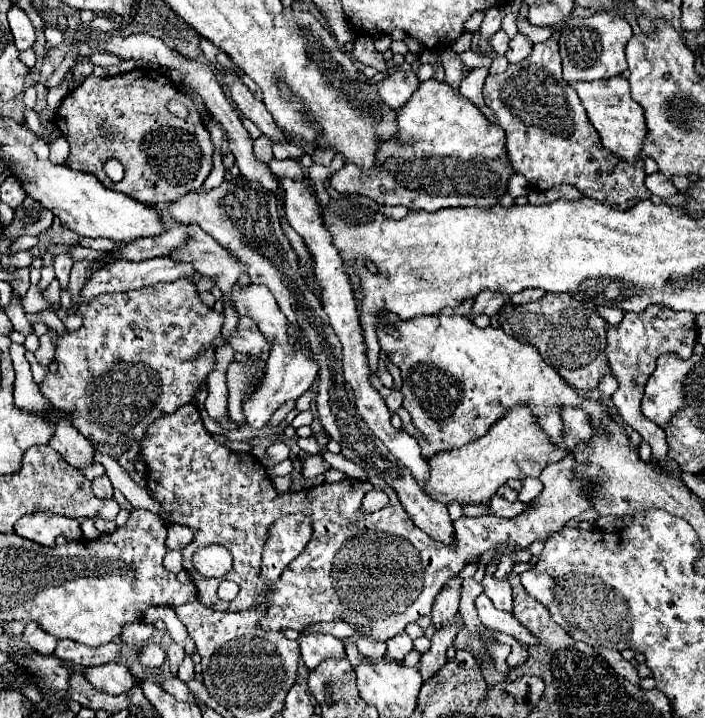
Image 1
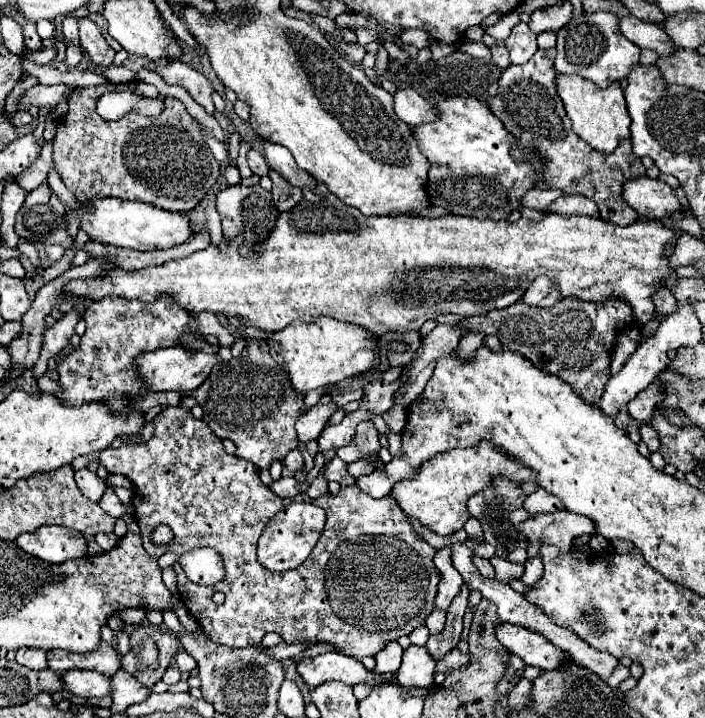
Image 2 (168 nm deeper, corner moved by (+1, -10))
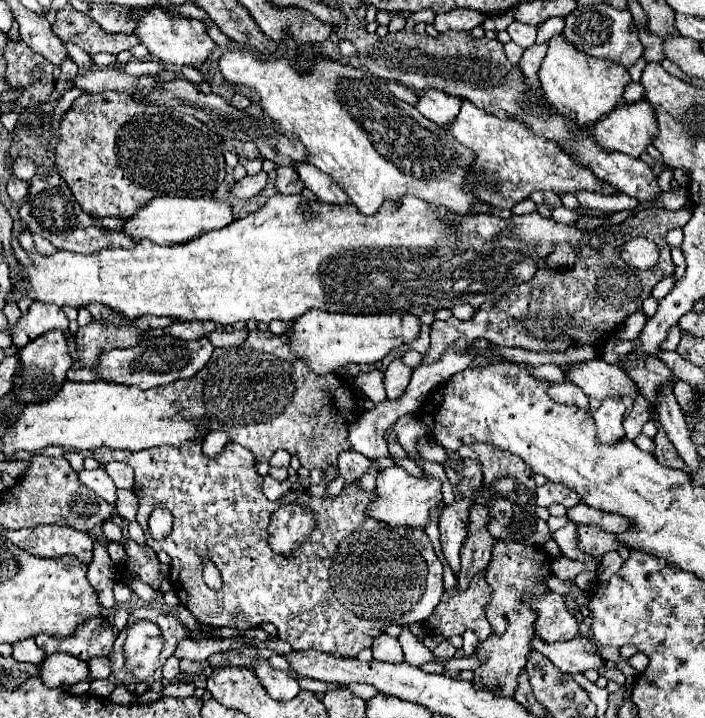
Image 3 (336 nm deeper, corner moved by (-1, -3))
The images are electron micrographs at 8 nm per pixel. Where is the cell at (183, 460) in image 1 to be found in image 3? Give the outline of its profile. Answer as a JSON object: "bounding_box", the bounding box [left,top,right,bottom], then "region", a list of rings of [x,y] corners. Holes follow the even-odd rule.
{"bounding_box":[93,436,443,656],"region":[[[203,436],[195,438],[195,440],[187,440],[183,442],[181,446],[157,446],[157,448],[147,448],[147,450],[139,450],[139,452],[129,452],[129,450],[113,450],[113,448],[97,448],[93,452],[93,458],[99,462],[99,464],[107,464],[109,458],[121,458],[121,462],[129,464],[133,470],[135,470],[135,496],[139,498],[139,510],[137,510],[137,522],[141,524],[143,532],[145,532],[145,538],[147,538],[147,544],[155,550],[155,552],[167,552],[173,560],[173,574],[171,576],[171,582],[173,582],[173,588],[175,588],[175,594],[177,598],[181,600],[183,606],[187,606],[191,610],[191,614],[203,622],[203,624],[209,624],[213,628],[231,628],[231,630],[253,630],[265,622],[273,622],[279,630],[279,638],[283,642],[289,642],[293,650],[321,650],[321,652],[329,652],[329,654],[343,654],[343,656],[357,656],[363,648],[371,648],[371,642],[385,632],[385,628],[389,624],[413,624],[413,622],[425,622],[427,616],[431,616],[431,612],[437,608],[439,604],[439,598],[443,594],[443,564],[437,562],[437,554],[433,550],[433,544],[429,540],[429,536],[425,534],[425,530],[421,528],[391,528],[389,524],[383,524],[371,516],[367,516],[367,508],[371,506],[371,500],[375,500],[375,492],[365,492],[357,482],[353,484],[347,484],[339,496],[323,496],[323,498],[317,498],[317,496],[311,496],[309,492],[285,492],[279,500],[267,500],[263,490],[261,490],[261,482],[263,478],[259,476],[257,472],[257,460],[251,452],[247,452],[247,448],[239,446],[239,444],[225,444],[223,446],[223,452],[219,452],[215,458],[209,458],[203,454],[201,450],[201,444],[203,442]],[[287,502],[303,502],[303,504],[309,504],[313,510],[315,510],[315,518],[317,518],[317,526],[311,534],[311,540],[305,542],[305,550],[297,552],[295,556],[277,556],[269,546],[267,546],[267,524],[269,524],[269,516],[271,512],[281,506],[281,504],[287,504]],[[155,508],[167,508],[171,514],[173,514],[173,532],[165,538],[165,540],[153,540],[151,534],[149,534],[149,528],[147,528],[147,518],[151,514],[151,510]],[[203,560],[211,560],[219,572],[221,572],[221,578],[223,578],[223,588],[221,590],[209,590],[207,584],[203,582]]]}

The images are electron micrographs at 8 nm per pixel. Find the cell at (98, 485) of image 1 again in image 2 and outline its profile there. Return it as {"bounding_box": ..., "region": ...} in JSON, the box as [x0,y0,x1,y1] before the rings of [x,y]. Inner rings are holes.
{"bounding_box":[99,489,127,519],"region":[[[107,489],[107,491],[105,491],[105,495],[103,495],[103,499],[99,501],[99,505],[101,505],[111,517],[115,517],[115,519],[127,515],[127,507],[119,501],[119,497],[115,495],[113,489]]]}

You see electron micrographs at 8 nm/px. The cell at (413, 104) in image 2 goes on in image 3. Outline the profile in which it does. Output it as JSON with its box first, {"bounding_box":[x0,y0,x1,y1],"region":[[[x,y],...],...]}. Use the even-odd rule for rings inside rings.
{"bounding_box":[415,90,461,126],"region":[[[427,90],[427,92],[419,94],[419,102],[415,108],[427,120],[431,120],[439,126],[445,126],[457,118],[461,100],[455,96],[447,96],[445,92],[439,92],[439,90]]]}

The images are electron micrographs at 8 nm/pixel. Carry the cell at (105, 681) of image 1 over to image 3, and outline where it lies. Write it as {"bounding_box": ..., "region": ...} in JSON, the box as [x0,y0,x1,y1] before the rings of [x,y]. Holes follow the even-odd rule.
{"bounding_box":[39,654,89,688],"region":[[[51,654],[43,660],[43,666],[39,666],[39,678],[49,686],[49,688],[59,688],[59,686],[73,686],[77,682],[89,680],[89,668],[87,662],[69,656],[69,654]]]}

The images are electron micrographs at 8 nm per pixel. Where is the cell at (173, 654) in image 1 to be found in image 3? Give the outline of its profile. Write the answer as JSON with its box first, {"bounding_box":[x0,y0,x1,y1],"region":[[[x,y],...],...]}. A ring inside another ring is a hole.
{"bounding_box":[163,656,181,682],"region":[[[171,656],[171,658],[165,662],[165,666],[163,666],[163,678],[171,682],[171,680],[177,678],[179,674],[181,674],[181,670],[179,670],[179,658]]]}

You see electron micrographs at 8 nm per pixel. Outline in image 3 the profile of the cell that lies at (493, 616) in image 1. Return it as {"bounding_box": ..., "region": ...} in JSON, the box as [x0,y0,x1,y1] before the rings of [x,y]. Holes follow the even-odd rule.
{"bounding_box":[531,636,603,674],"region":[[[577,636],[569,642],[543,642],[541,638],[531,640],[531,650],[541,652],[547,656],[561,672],[577,674],[585,670],[599,670],[603,668],[603,658],[597,652],[597,646],[591,644],[587,638]]]}

